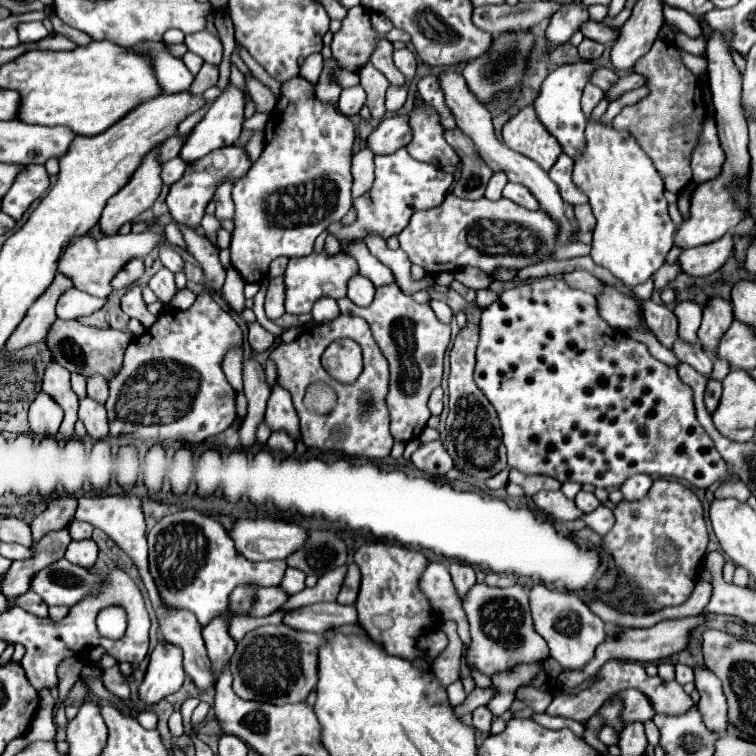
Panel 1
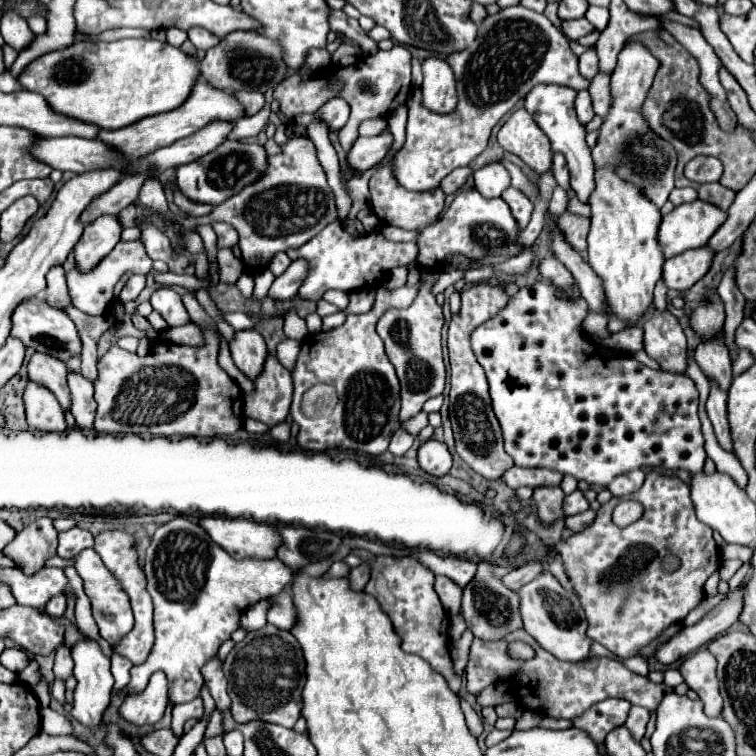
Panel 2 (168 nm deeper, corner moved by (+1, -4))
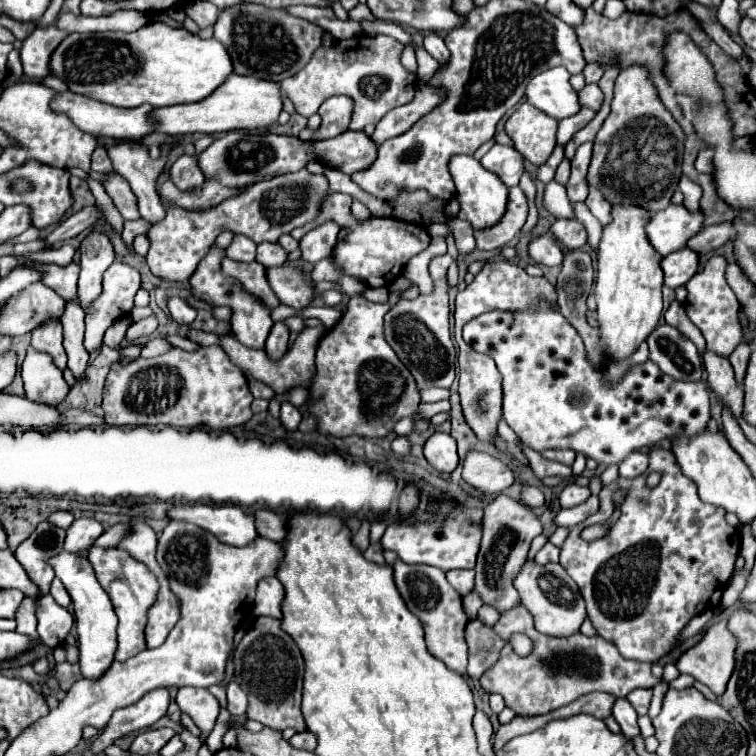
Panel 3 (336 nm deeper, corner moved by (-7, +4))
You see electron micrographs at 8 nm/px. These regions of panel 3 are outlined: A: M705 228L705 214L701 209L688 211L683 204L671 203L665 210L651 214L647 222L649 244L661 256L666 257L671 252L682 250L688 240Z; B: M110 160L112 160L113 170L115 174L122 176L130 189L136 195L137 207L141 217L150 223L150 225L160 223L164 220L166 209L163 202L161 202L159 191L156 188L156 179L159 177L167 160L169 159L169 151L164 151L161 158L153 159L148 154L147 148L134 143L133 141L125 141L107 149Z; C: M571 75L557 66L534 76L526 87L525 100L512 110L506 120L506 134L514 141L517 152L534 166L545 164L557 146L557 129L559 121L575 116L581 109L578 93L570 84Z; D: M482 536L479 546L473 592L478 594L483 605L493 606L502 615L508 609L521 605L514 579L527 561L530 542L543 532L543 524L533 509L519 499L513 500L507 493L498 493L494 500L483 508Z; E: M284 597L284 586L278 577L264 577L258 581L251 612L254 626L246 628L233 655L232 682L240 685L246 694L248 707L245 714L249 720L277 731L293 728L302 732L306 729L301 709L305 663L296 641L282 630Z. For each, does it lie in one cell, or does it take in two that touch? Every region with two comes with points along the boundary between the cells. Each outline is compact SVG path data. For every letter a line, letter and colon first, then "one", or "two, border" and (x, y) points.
A: one
B: one
C: two, border (525, 100), (542, 110), (558, 121)
D: one
E: two, border (253, 618), (259, 615), (270, 615), (280, 619)

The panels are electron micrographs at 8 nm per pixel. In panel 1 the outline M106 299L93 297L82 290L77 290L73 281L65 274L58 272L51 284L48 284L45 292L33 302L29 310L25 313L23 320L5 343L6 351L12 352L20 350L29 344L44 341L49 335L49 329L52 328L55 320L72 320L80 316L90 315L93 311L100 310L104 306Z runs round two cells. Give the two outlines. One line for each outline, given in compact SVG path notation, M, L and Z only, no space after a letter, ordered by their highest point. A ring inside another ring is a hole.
M57 271L51 284L48 284L45 292L33 302L5 343L6 351L20 350L29 344L44 341L49 335L49 329L55 320L58 320L56 307L59 299L73 288L75 288L73 281Z
M76 288L67 291L59 299L56 307L58 320L72 320L80 316L90 315L93 311L100 310L106 299L93 297Z

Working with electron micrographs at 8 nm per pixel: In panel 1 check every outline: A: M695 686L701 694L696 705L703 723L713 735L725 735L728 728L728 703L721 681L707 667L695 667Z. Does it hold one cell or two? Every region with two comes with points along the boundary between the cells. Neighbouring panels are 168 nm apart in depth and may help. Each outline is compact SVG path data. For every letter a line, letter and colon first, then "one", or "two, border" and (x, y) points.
A: one

